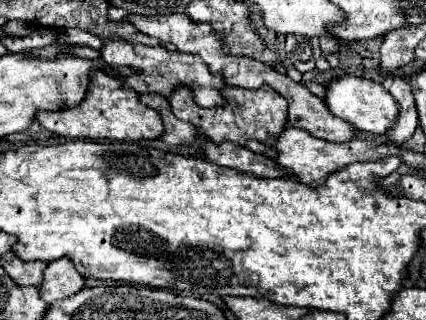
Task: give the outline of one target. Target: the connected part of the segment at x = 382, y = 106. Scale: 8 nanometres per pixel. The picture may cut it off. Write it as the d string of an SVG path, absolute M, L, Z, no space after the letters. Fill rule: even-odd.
M343 76L341 80L331 82L327 86L327 106L335 116L347 120L351 126L377 136L385 134L391 128L391 124L395 124L399 112L397 102L393 100L393 96L389 96L381 82L363 80L357 76Z

